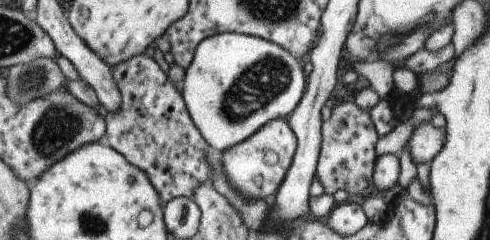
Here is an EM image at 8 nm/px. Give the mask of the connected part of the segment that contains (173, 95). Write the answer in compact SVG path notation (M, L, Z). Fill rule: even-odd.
M145 54L119 63L112 72L121 93L121 107L115 113L105 113L104 142L147 173L163 204L179 197L193 200L193 191L201 183L213 183L213 173L207 160L210 145L193 125L182 93L159 64Z

